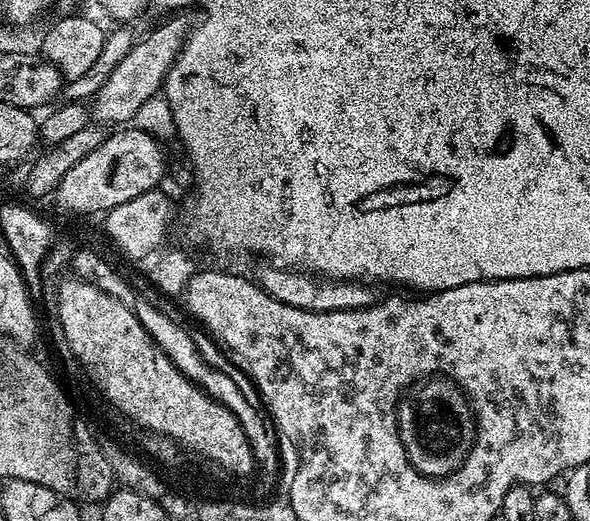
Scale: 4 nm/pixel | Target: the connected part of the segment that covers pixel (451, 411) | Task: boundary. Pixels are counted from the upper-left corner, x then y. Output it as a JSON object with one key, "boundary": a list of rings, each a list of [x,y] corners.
{"boundary":[[[428,378],[410,396],[411,401],[400,399],[397,409],[399,437],[409,462],[423,476],[452,476],[475,444],[475,414],[470,400],[446,378]]]}

